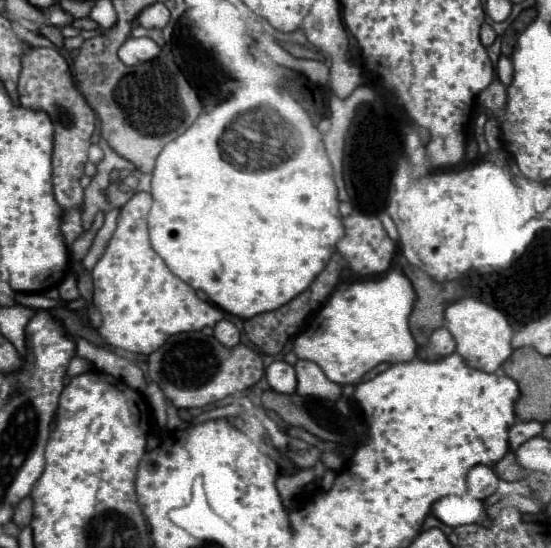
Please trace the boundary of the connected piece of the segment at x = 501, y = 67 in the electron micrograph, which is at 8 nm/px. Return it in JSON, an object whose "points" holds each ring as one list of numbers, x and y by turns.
{"points":[[501,56,499,62,497,62,497,76,499,80,509,86,511,78,513,78,513,64,511,64,511,58,509,56]]}

